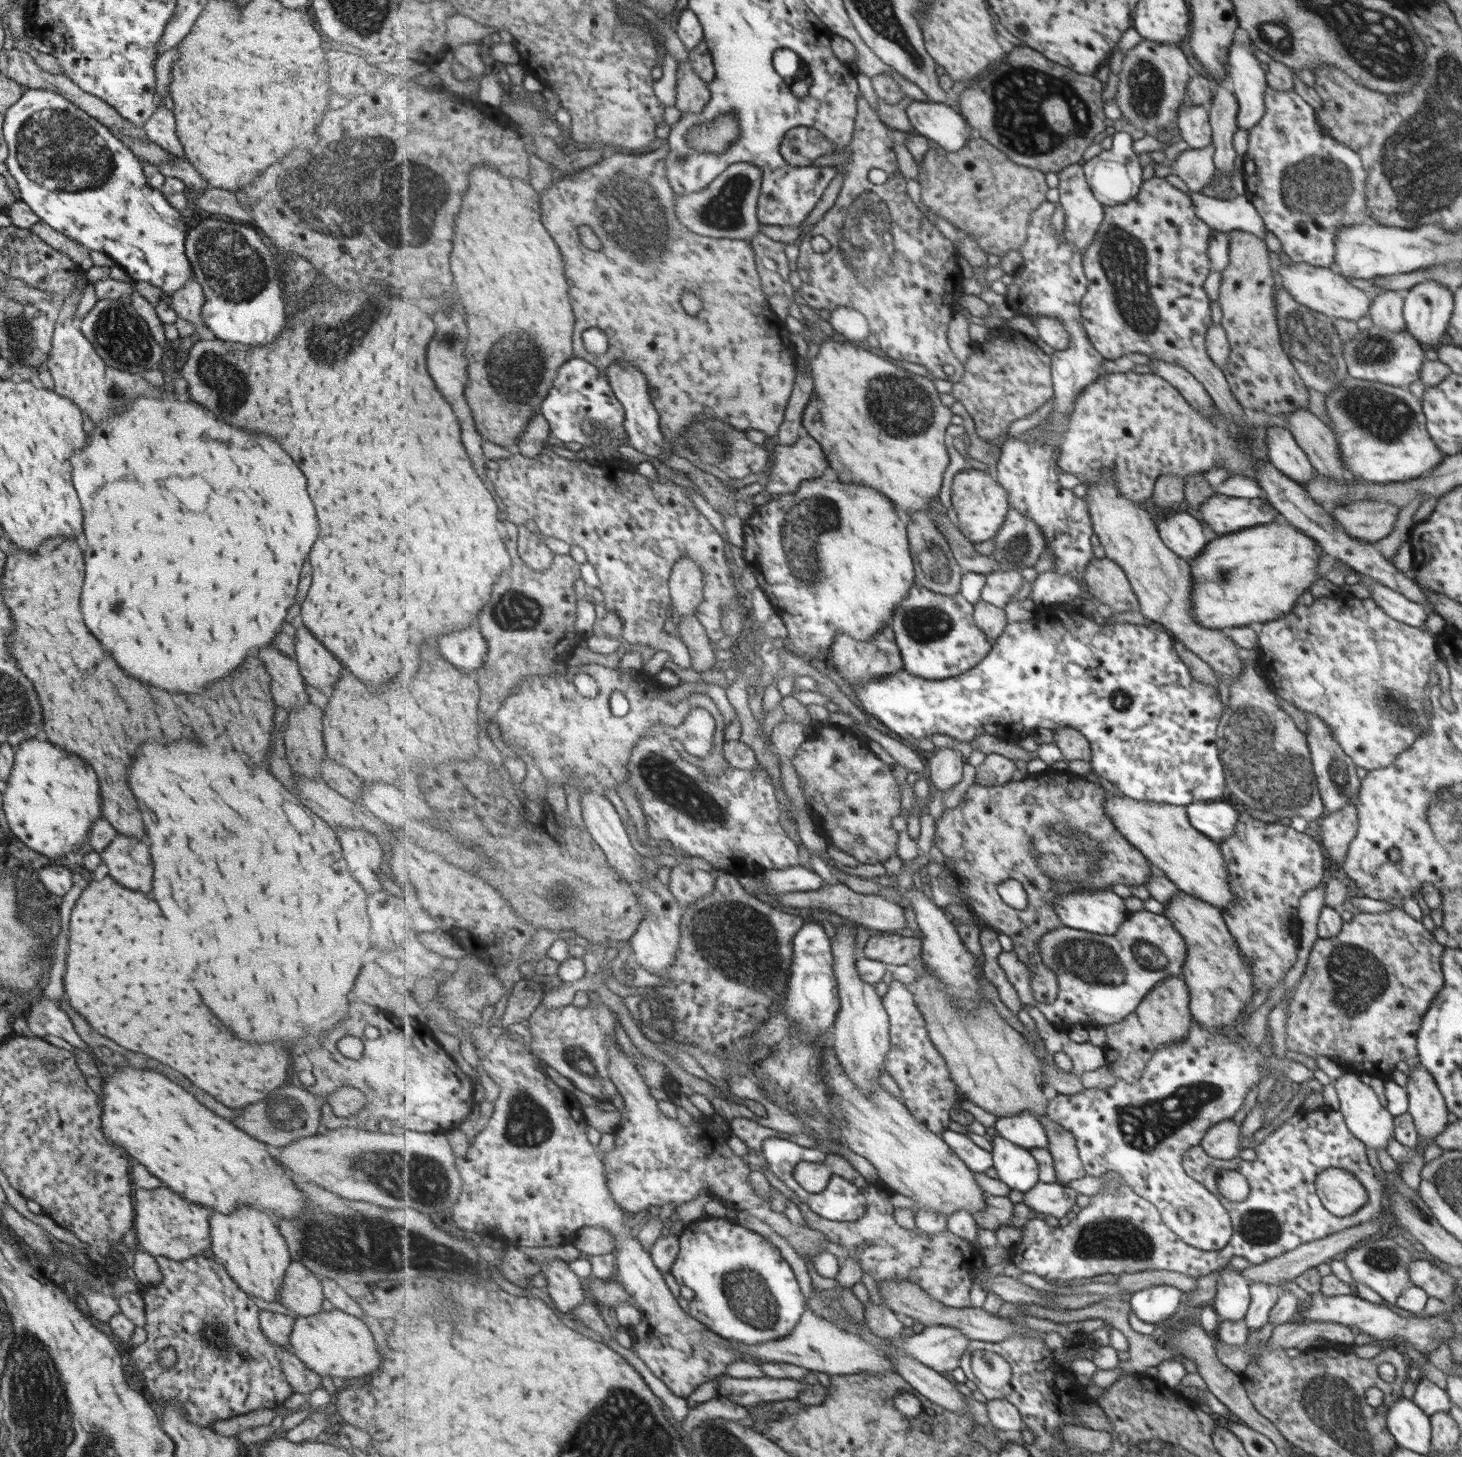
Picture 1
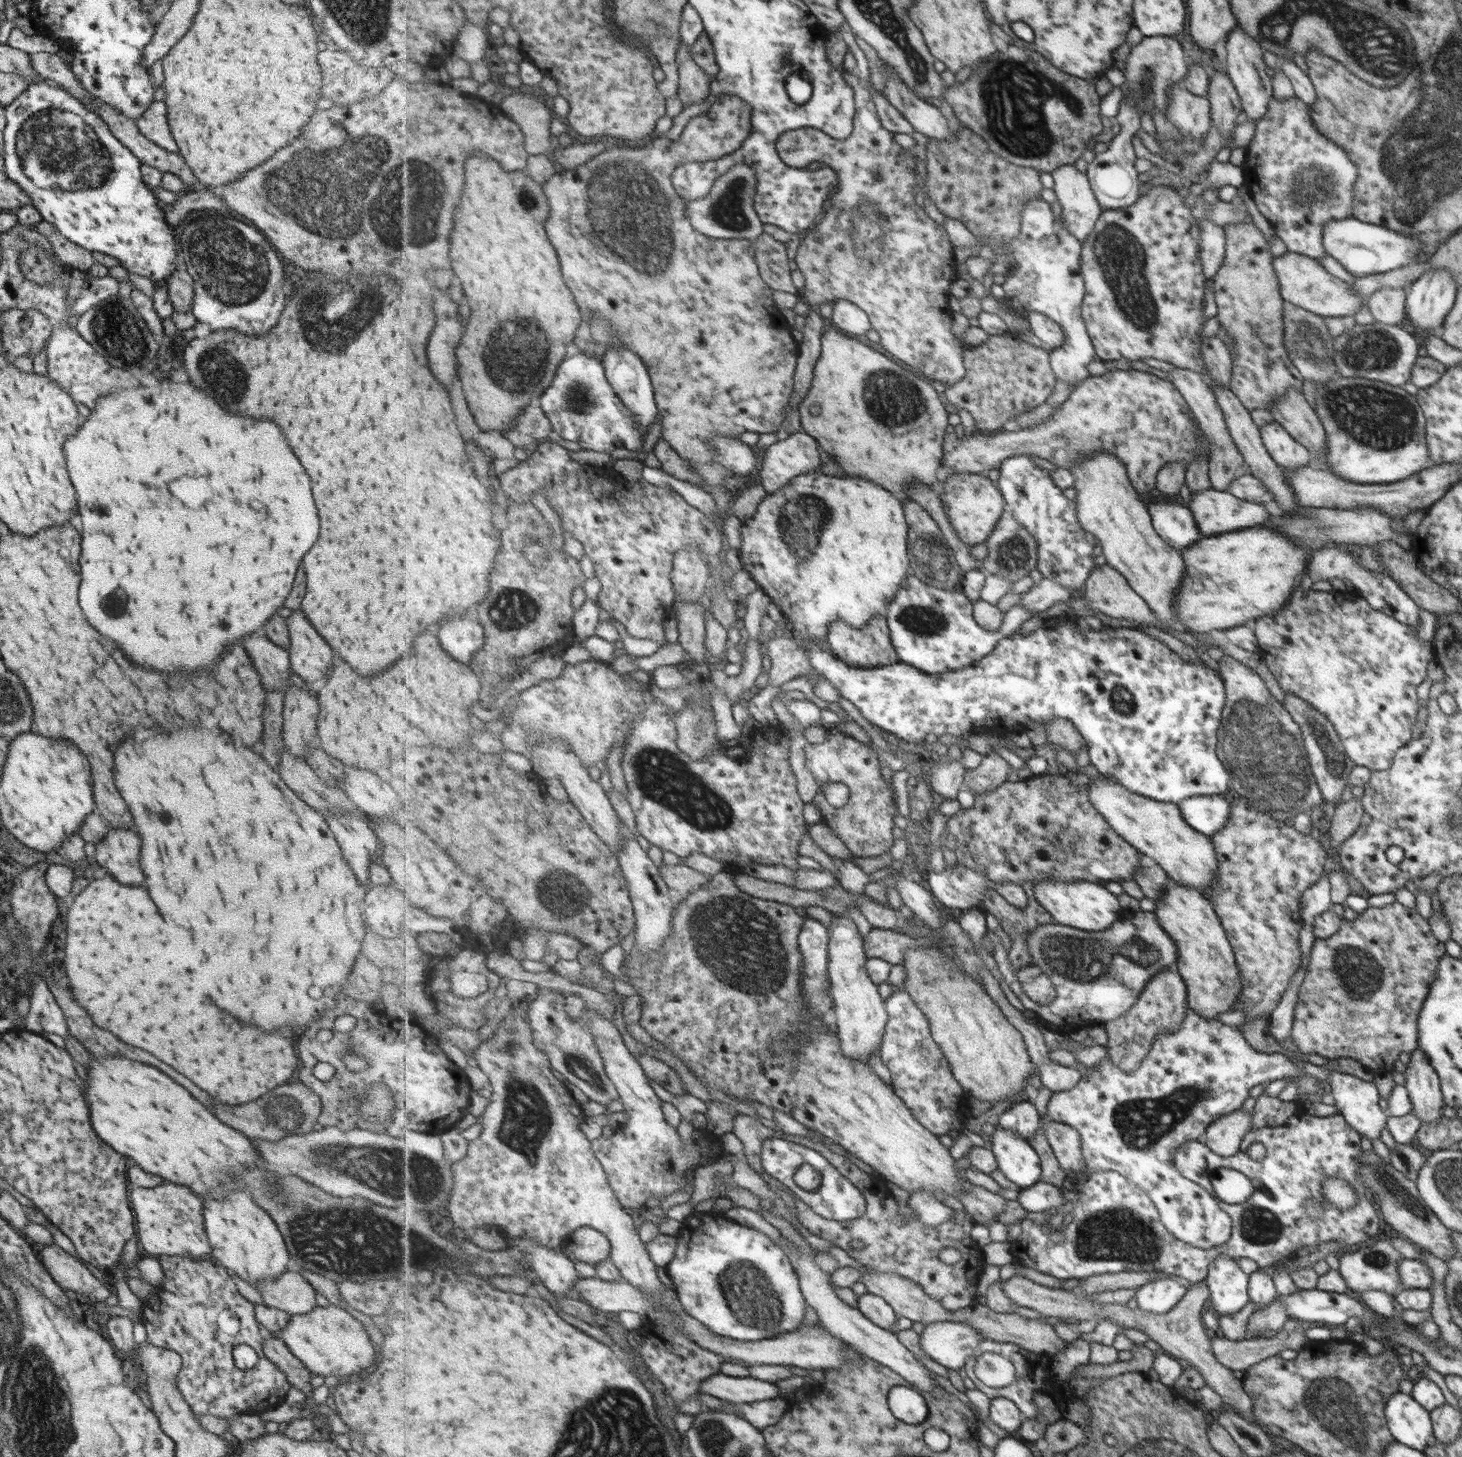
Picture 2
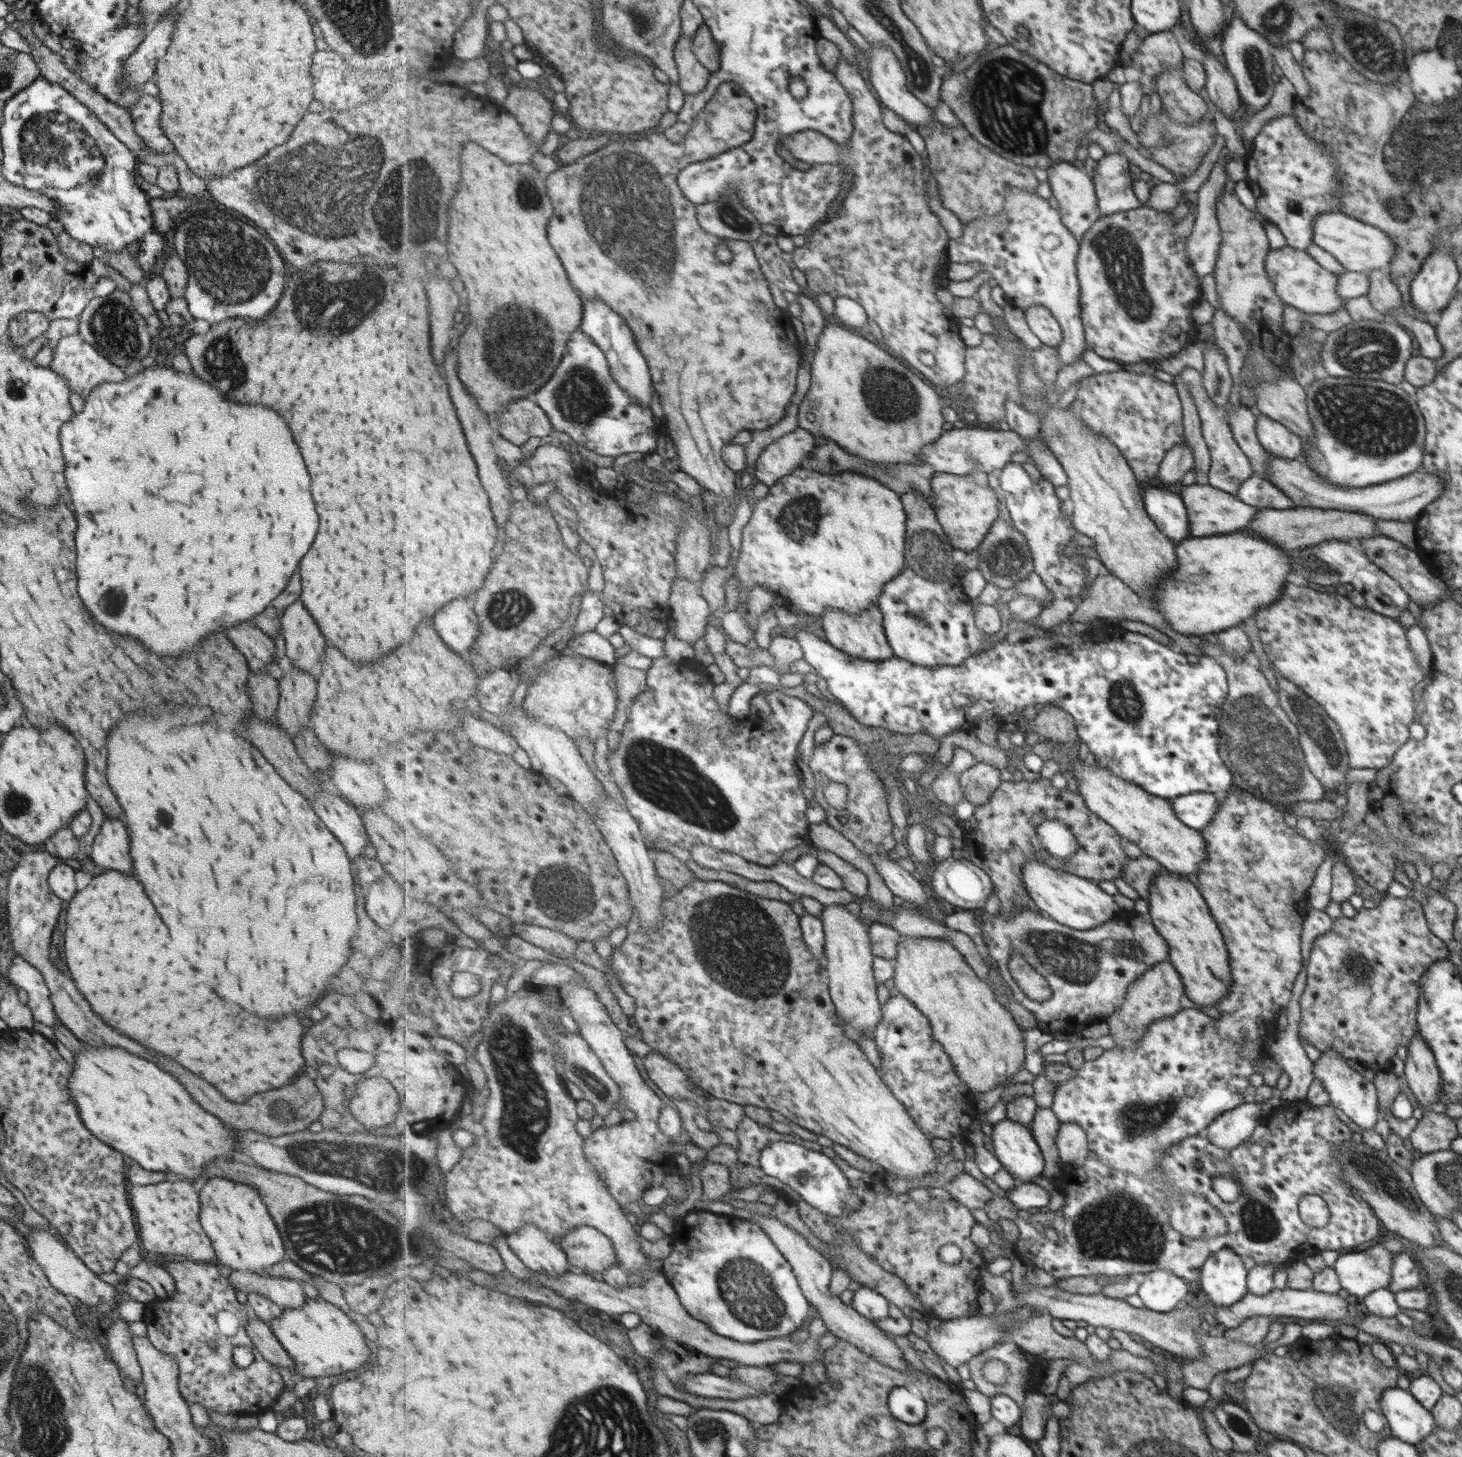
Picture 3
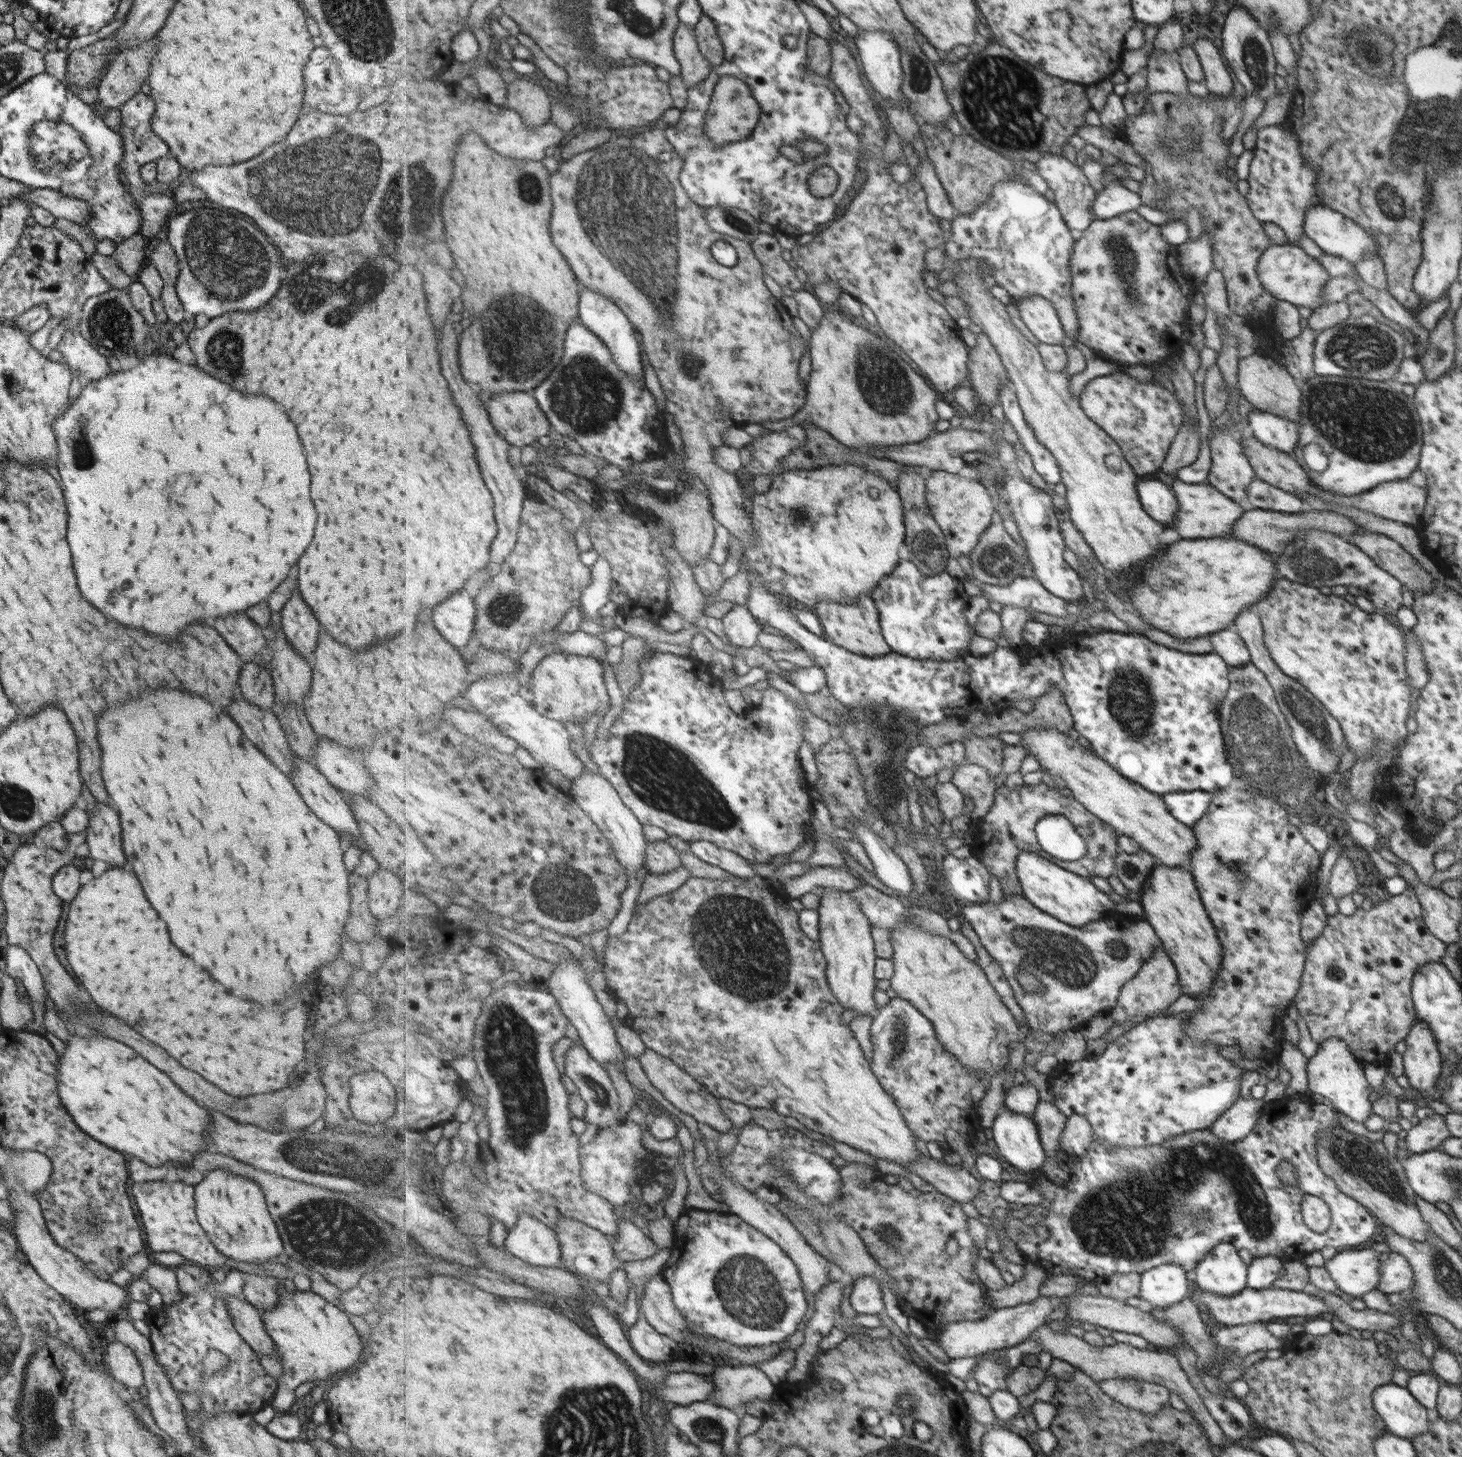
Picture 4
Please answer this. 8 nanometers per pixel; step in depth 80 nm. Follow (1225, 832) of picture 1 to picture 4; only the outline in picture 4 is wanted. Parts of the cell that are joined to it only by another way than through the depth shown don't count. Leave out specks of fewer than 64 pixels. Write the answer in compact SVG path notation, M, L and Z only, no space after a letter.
M1201 790L1169 792L1160 795L1173 818L1180 820L1185 826L1192 824L1204 816L1209 804L1210 794Z

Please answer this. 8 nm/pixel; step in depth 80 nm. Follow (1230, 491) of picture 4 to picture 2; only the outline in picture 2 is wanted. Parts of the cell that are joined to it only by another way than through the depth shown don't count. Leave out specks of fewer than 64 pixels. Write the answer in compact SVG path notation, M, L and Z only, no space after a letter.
M1175 367L1165 373L1168 375L1168 381L1183 396L1188 410L1192 412L1200 432L1202 432L1208 442L1208 446L1210 446L1210 451L1208 452L1208 479L1210 480L1211 488L1221 492L1227 490L1236 478L1247 473L1247 469L1243 456L1237 450L1237 446L1229 434L1224 415L1216 401L1216 395L1212 393L1211 388L1197 371Z

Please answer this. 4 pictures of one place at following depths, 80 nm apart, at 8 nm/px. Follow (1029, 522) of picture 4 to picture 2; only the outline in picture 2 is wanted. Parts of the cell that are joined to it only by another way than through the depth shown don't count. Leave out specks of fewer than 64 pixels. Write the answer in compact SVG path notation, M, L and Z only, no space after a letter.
M1014 454L1011 458L1005 460L1004 464L999 468L999 478L998 478L998 486L1000 487L1000 491L1004 494L1004 499L1006 503L1006 507L1009 512L1015 515L1015 519L1021 523L1021 525L1025 526L1025 529L1035 537L1035 541L1037 541L1037 545L1039 545L1039 555L1038 555L1038 570L1041 571L1043 577L1049 579L1051 583L1054 583L1054 586L1060 587L1064 589L1065 586L1069 587L1068 590L1071 590L1075 594L1075 592L1081 591L1081 584L1087 580L1087 574L1089 574L1089 568L1093 566L1093 560L1091 560L1091 544L1087 544L1085 542L1085 530L1081 527L1079 520L1077 520L1077 507L1073 508L1067 500L1065 500L1064 490L1056 485L1054 478L1052 477L1053 470L1046 470L1045 468L1041 468L1038 465L1035 465L1035 462L1031 459L1031 454Z

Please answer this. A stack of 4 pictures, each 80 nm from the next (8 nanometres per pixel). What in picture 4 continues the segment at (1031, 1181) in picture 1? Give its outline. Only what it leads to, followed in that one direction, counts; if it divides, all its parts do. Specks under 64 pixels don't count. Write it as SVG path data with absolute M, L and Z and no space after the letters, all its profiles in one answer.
M1004 1108L993 1124L992 1133L993 1140L999 1152L1009 1163L1009 1169L1017 1168L1017 1170L1031 1172L1040 1169L1045 1161L1048 1160L1048 1154L1039 1134L1039 1126L1035 1122L1034 1116L1025 1116L1025 1114L1017 1114L1009 1108Z

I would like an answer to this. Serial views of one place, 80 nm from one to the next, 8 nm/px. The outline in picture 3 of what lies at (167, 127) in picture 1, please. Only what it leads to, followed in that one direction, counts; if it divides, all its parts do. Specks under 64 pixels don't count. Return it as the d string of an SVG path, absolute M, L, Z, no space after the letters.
M143 95L141 100L127 111L134 133L140 138L144 148L155 154L168 154L173 150L173 145L159 128L160 106L155 97Z

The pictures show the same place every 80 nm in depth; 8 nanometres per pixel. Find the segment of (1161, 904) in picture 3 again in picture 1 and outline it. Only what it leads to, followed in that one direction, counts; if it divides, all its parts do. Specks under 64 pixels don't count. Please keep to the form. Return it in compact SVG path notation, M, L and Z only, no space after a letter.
M1177 891L1164 905L1162 914L1171 919L1172 926L1183 935L1186 955L1180 974L1188 984L1193 1021L1209 1034L1239 1032L1245 1026L1245 1020L1252 1017L1252 1014L1245 1014L1245 1010L1253 1006L1257 988L1251 977L1252 967L1240 954L1239 945L1232 938L1221 910L1183 891Z

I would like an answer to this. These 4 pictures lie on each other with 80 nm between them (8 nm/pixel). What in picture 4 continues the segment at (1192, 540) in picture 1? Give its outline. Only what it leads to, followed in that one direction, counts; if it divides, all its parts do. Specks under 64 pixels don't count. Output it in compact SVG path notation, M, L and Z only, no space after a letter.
M1136 477L1136 493L1139 495L1141 507L1152 520L1166 528L1175 524L1177 500L1170 488L1159 479Z

